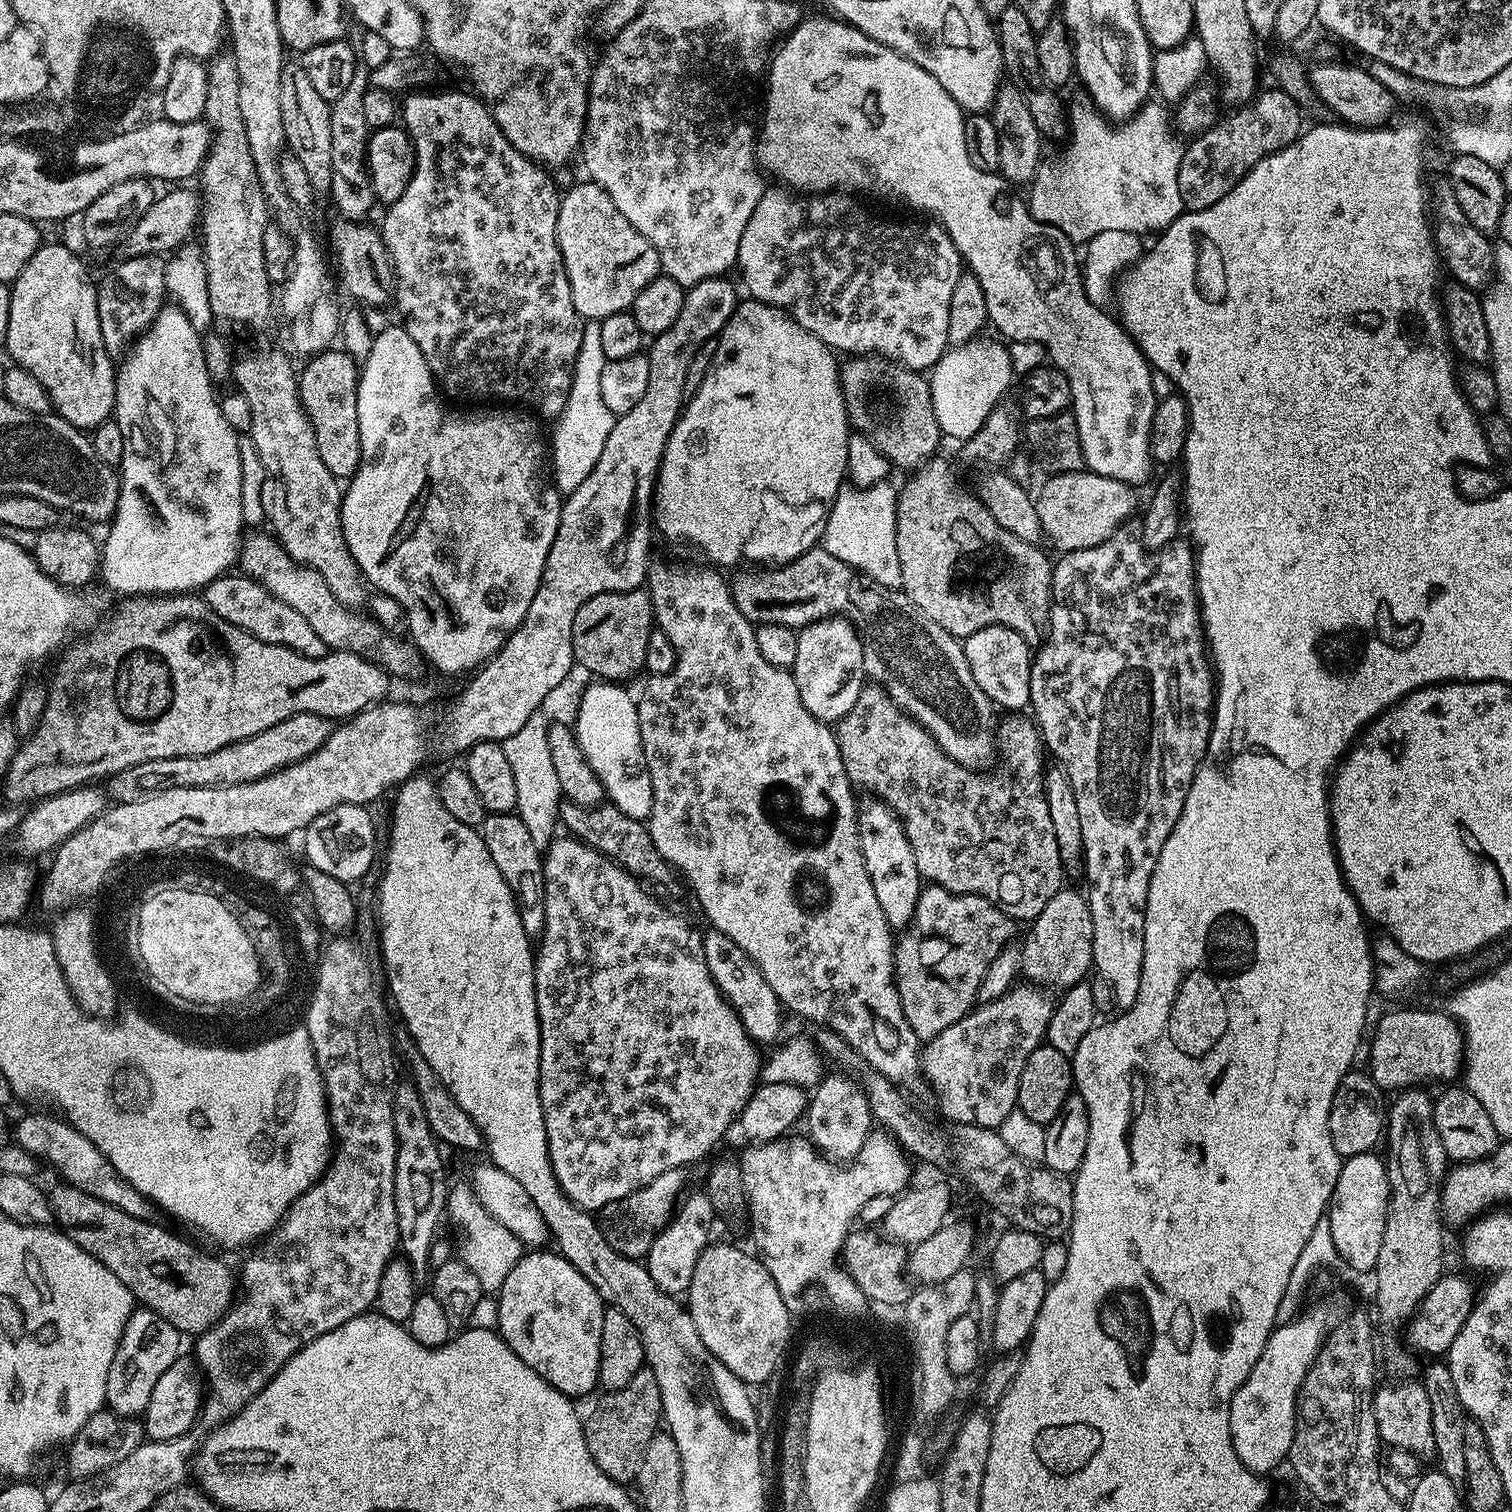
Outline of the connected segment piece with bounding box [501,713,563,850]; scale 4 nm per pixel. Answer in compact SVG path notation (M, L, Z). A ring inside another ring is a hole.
M541 713L532 715L521 730L512 734L510 738L501 741L501 744L503 753L509 759L510 770L513 771L514 784L517 787L514 810L525 823L534 846L544 850L555 839L560 824L558 814L563 796L558 774L555 773L554 762L551 761L548 738L550 726L542 717Z

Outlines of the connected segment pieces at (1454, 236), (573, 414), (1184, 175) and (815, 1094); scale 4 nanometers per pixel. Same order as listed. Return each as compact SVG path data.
M1444 186L1434 196L1434 235L1436 237L1436 251L1445 269L1452 271L1451 279L1455 283L1468 288L1471 292L1480 294L1496 279L1496 250L1485 233L1479 232L1466 218L1455 194L1451 188Z
M587 321L579 347L575 370L572 372L571 390L568 391L567 404L563 414L558 417L554 430L554 438L550 440L550 456L552 459L552 477L557 489L568 495L578 488L589 477L591 470L597 465L602 450L606 446L606 438L610 438L610 430L614 417L606 410L606 402L602 399L601 376L607 360L602 347L602 330L600 321Z
M1272 86L1246 107L1226 120L1221 119L1208 131L1201 132L1184 149L1182 166L1178 166L1178 194L1189 212L1213 208L1235 189L1236 184L1259 160L1265 160L1300 139L1305 131L1302 107L1280 87Z
M839 1074L830 1075L823 1077L811 1093L806 1109L806 1124L808 1120L806 1136L816 1145L816 1151L824 1159L851 1162L862 1150L868 1133L873 1131L872 1111L859 1084Z

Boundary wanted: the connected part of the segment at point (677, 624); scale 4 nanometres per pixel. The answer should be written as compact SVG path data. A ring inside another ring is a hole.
M660 564L657 568L655 565L646 577L646 584L652 598L655 627L665 632L666 638L670 640L676 651L676 664L672 672L666 673L665 676L652 676L648 680L649 684L644 688L644 693L638 696L636 705L638 726L644 743L644 761L652 783L652 809L646 821L648 833L658 854L662 854L664 861L672 865L687 887L688 884L692 887L692 892L696 895L701 910L708 915L710 922L708 924L722 934L728 935L742 948L753 963L760 968L761 974L770 984L770 990L774 990L774 994L789 1013L790 1011L797 1012L802 1019L813 1020L813 1025L834 1030L846 1042L850 1042L850 1046L854 1046L854 1050L858 1050L858 1054L862 1054L862 1058L866 1058L866 1062L870 1062L874 1070L878 1070L898 1086L905 1086L904 1084L910 1083L915 1076L921 1075L922 1044L917 1040L910 1024L906 1022L904 1011L900 1009L900 999L894 979L894 932L886 922L886 914L882 914L882 906L878 906L874 886L870 886L870 878L866 874L866 866L860 849L860 833L856 830L855 819L839 820L836 816L820 817L827 810L828 804L848 800L852 792L854 793L854 785L848 780L846 766L842 766L842 754L838 750L836 733L827 723L816 720L803 705L791 671L770 666L770 662L766 662L766 658L762 658L762 654L756 652L756 628L744 617L742 610L738 610L732 597L731 587L726 580L724 584L723 578L719 576L721 573L715 567L704 567L708 568L667 568L666 565ZM720 636L726 636L726 652L728 652L726 660L732 662L732 666L726 670L728 672L726 676L722 676L722 672L720 676L716 676L716 648L720 648L720 656L724 652ZM708 728L717 728L718 731L724 732L724 744L718 745L716 752L724 756L725 770L732 772L732 789L708 788ZM804 868L812 868L812 872L820 872L820 876L828 880L828 888L832 888L832 904L828 904L828 912L820 912L816 920L812 920L812 916L804 916L804 912L796 908L796 900L792 900L792 880L796 880L796 876L800 876Z

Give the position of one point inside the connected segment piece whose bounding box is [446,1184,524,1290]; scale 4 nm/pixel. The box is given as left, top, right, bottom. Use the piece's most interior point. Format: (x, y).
(485, 1243)

